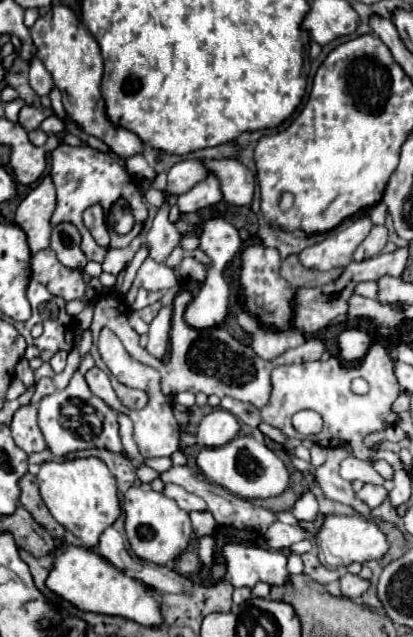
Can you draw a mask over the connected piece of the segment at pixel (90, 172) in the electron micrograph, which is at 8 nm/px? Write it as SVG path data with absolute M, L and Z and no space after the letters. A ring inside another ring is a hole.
M62 143L62 145L58 145L52 151L52 171L50 171L50 177L52 177L54 187L56 187L56 209L52 213L50 223L52 225L60 225L60 223L68 221L68 223L76 225L76 229L82 235L82 251L84 251L84 255L90 261L98 261L100 263L108 249L98 247L94 243L90 231L84 227L84 223L82 223L84 209L88 209L92 205L100 205L104 211L108 211L114 201L118 201L118 199L126 199L128 201L128 205L132 209L132 215L136 219L136 227L134 227L134 233L122 237L122 241L118 241L118 245L110 245L110 247L118 247L118 249L130 245L130 241L138 235L138 231L142 229L142 223L148 217L148 209L146 209L146 203L142 199L140 189L132 183L128 171L122 165L118 165L116 161L112 161L112 157L108 153L96 151L92 147L70 147L70 145Z

